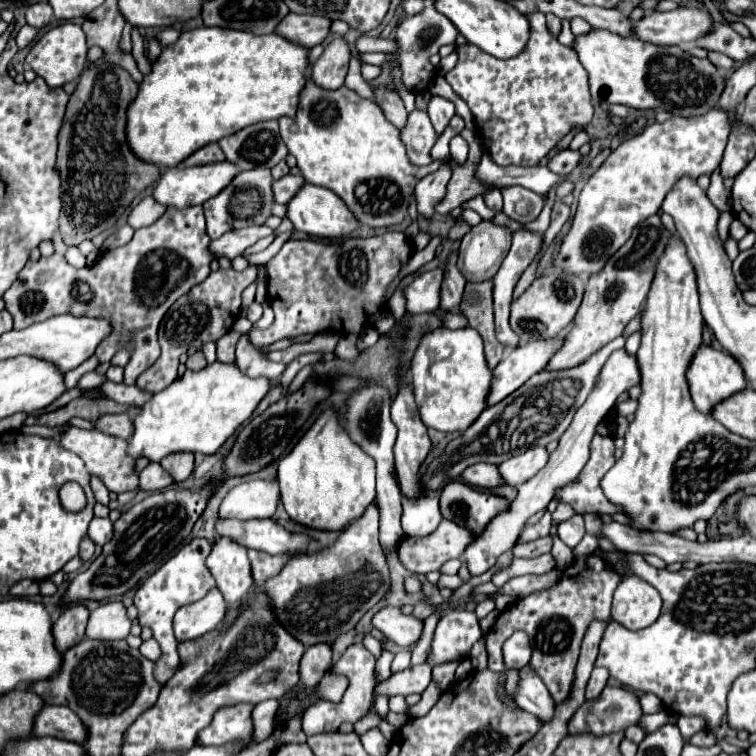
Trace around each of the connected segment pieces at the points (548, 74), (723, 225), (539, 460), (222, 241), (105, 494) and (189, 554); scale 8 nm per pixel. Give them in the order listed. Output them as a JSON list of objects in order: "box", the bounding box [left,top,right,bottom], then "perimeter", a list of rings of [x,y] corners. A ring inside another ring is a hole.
[{"box":[445,13,593,165],"perimeter":[[[543,13],[527,17],[531,19],[531,39],[523,55],[503,61],[467,43],[459,47],[457,65],[445,75],[453,91],[469,105],[477,133],[493,141],[489,155],[499,165],[539,165],[573,125],[585,127],[593,117],[589,77],[575,51],[571,51],[573,47],[561,45],[547,31]]]},{"box":[719,211,735,243],"perimeter":[[[725,211],[725,213],[721,213],[721,217],[719,217],[719,237],[721,237],[723,243],[725,243],[725,239],[727,239],[727,235],[729,235],[729,225],[731,225],[733,219],[735,219],[735,217],[733,217],[731,211]]]},{"box":[499,447,549,485],"perimeter":[[[531,447],[531,451],[525,451],[523,455],[515,455],[499,465],[501,479],[509,485],[521,485],[527,479],[531,479],[545,463],[549,455],[545,447]]]},{"box":[211,225,273,259],"perimeter":[[[267,225],[259,227],[245,227],[239,231],[229,231],[227,235],[211,241],[211,251],[217,255],[229,255],[231,259],[237,255],[243,255],[243,251],[251,245],[255,245],[259,239],[273,235],[273,229]]]},{"box":[91,479,109,505],"perimeter":[[[91,479],[91,489],[99,503],[109,505],[109,491],[107,491],[107,487],[103,487],[103,483],[99,483],[99,479]]]},{"box":[135,539,215,685],"perimeter":[[[191,539],[177,555],[173,555],[163,567],[159,567],[151,577],[147,577],[139,589],[135,591],[135,607],[139,611],[137,619],[141,627],[149,627],[153,631],[153,639],[161,647],[161,657],[155,661],[155,679],[165,685],[179,667],[177,655],[177,639],[173,633],[173,615],[179,607],[197,601],[207,595],[209,589],[215,587],[215,579],[205,567],[205,559],[211,551],[211,543],[207,539]]]}]

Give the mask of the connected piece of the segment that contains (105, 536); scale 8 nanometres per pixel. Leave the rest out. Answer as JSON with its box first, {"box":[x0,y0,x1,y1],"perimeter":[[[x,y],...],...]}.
{"box":[87,517,113,545],"perimeter":[[[93,517],[93,521],[89,523],[89,531],[87,535],[91,537],[93,543],[103,545],[111,539],[113,535],[113,523],[109,519],[101,519],[101,517]]]}

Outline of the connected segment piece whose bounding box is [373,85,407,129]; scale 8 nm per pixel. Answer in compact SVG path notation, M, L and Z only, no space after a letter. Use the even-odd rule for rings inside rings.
M377 85L377 87L373 89L373 93L375 93L375 101L377 101L377 105L381 107L383 115L385 115L395 127L401 129L403 123L405 123L405 119L407 119L407 111L405 111L405 107L403 107L401 97L399 97L395 91L391 91L387 85Z

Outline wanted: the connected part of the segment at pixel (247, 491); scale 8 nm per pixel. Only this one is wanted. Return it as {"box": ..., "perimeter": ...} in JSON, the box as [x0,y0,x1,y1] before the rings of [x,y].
{"box":[219,481,279,519],"perimeter":[[[249,481],[233,487],[221,507],[219,519],[267,519],[273,517],[279,499],[277,481]]]}

